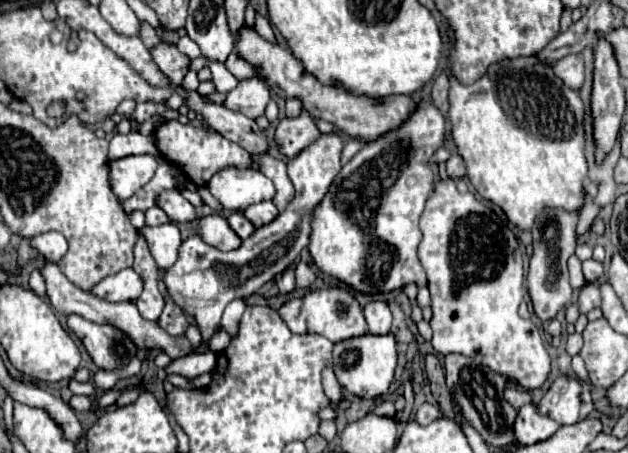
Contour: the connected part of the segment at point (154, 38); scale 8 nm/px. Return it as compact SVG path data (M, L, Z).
M142 20L142 32L140 32L140 38L142 38L142 42L150 48L150 46L154 46L154 44L158 44L160 42L160 38L158 38L158 34L156 34L156 30L148 24L148 22L144 22Z

